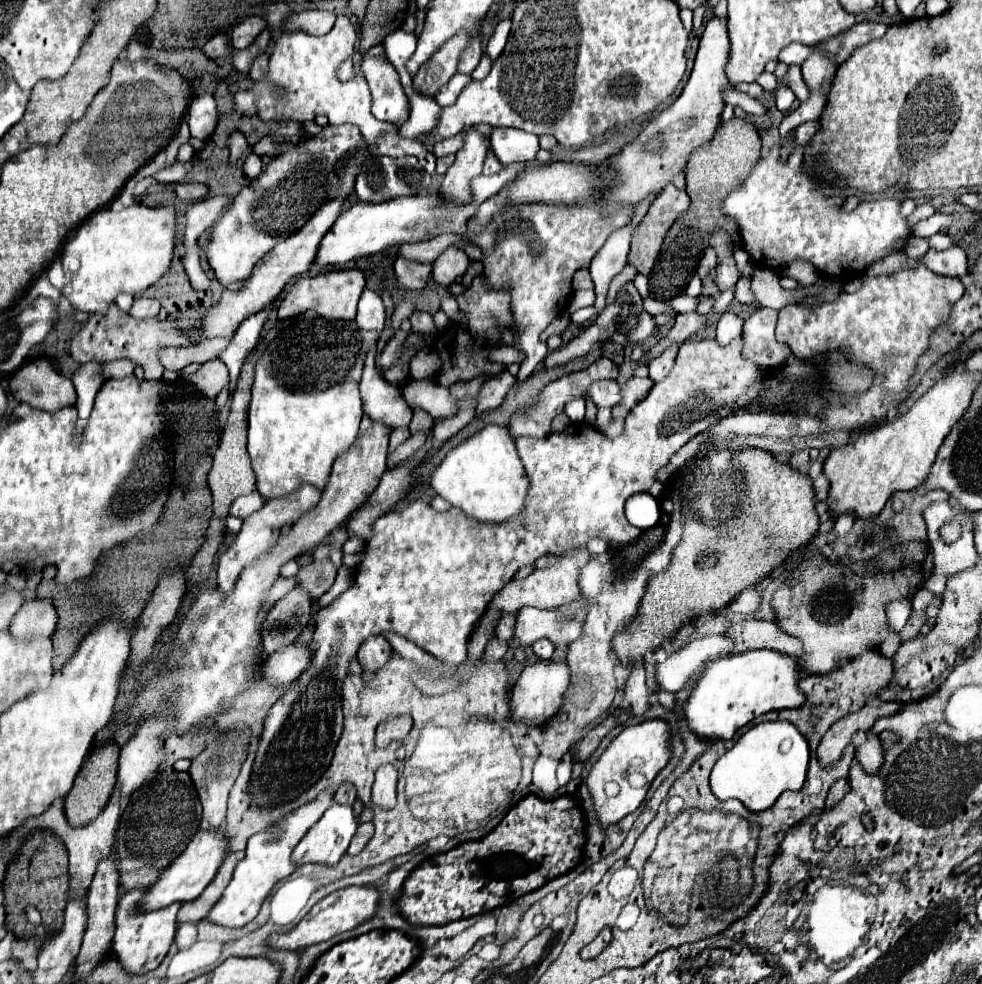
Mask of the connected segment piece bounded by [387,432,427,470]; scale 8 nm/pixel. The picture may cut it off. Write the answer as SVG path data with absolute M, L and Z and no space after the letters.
M417 432L417 434L411 434L401 446L397 446L397 450L393 450L389 456L387 456L387 468L395 468L397 464L405 462L407 458L411 458L427 440L427 432Z

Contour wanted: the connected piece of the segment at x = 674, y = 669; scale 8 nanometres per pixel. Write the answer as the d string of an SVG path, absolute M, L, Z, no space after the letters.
M706 636L692 641L689 646L673 652L667 660L655 664L655 680L665 692L679 692L695 674L701 675L707 664L725 657L733 648L733 641L726 636Z

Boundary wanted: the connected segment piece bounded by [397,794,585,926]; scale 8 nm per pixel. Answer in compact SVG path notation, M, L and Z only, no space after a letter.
M527 794L501 824L481 840L455 846L419 864L403 882L397 910L411 926L445 926L449 922L489 912L537 890L555 876L569 872L583 856L583 820L573 796L541 800Z

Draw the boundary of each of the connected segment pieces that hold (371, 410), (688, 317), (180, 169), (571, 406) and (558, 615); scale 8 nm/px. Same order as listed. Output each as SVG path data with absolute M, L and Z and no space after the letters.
M371 350L371 356L367 356L359 388L363 408L369 418L383 420L391 428L409 428L413 412L403 396L397 394L397 390L391 388L387 380L375 372L375 350Z
M699 312L677 314L673 330L669 330L669 334L647 352L647 356L649 356L649 358L655 358L655 356L663 354L673 342L679 342L679 344L681 344L681 342L685 342L689 336L693 336L693 334L705 330L705 328L707 328L707 316L703 316L703 314L699 314Z
M191 162L187 164L171 164L163 170L159 170L157 174L153 174L153 178L161 184L169 184L169 182L181 182L185 178L185 174L191 170Z
M577 398L577 400L571 400L565 404L565 414L573 420L573 422L581 422L583 416L585 416L585 400L583 398Z
M523 606L517 614L515 638L523 646L531 646L539 638L551 640L555 646L571 644L583 632L583 616L577 616L573 608L533 608Z

